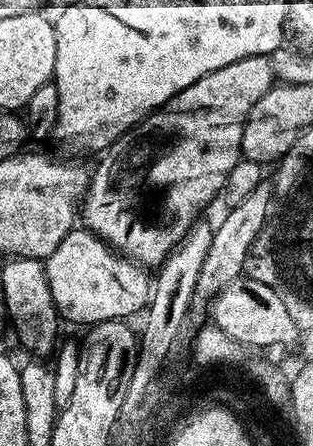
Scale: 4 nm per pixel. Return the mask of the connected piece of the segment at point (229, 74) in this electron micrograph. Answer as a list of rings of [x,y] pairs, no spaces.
[[[269,56],[265,57],[245,57],[236,63],[232,63],[228,67],[224,67],[220,71],[212,71],[207,77],[201,77],[196,83],[192,83],[192,87],[188,87],[184,91],[180,91],[168,103],[168,107],[161,111],[155,111],[149,117],[145,117],[139,125],[128,130],[123,137],[116,139],[110,144],[110,148],[101,154],[98,166],[93,166],[90,175],[90,185],[86,189],[86,196],[80,206],[80,217],[85,228],[94,233],[100,240],[106,242],[115,253],[127,257],[129,261],[136,261],[143,267],[158,267],[170,256],[175,245],[179,245],[190,229],[199,220],[198,212],[209,203],[210,200],[217,198],[222,192],[224,183],[228,179],[228,171],[232,171],[232,167],[236,167],[238,161],[243,160],[242,156],[242,136],[244,135],[244,123],[247,115],[252,111],[252,107],[256,107],[256,103],[260,99],[260,95],[264,95],[276,83],[274,75],[274,63]]]

